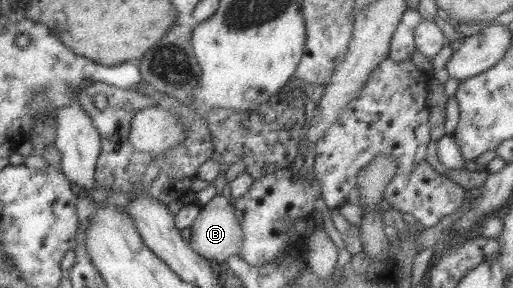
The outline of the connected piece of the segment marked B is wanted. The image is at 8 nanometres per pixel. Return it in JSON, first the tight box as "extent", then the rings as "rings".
{"extent":[189,190,242,262],"rings":[[[223,190],[215,194],[210,201],[201,207],[198,216],[192,222],[189,247],[198,256],[208,262],[226,262],[229,256],[239,255],[242,232],[235,219],[235,208],[232,199]]]}

